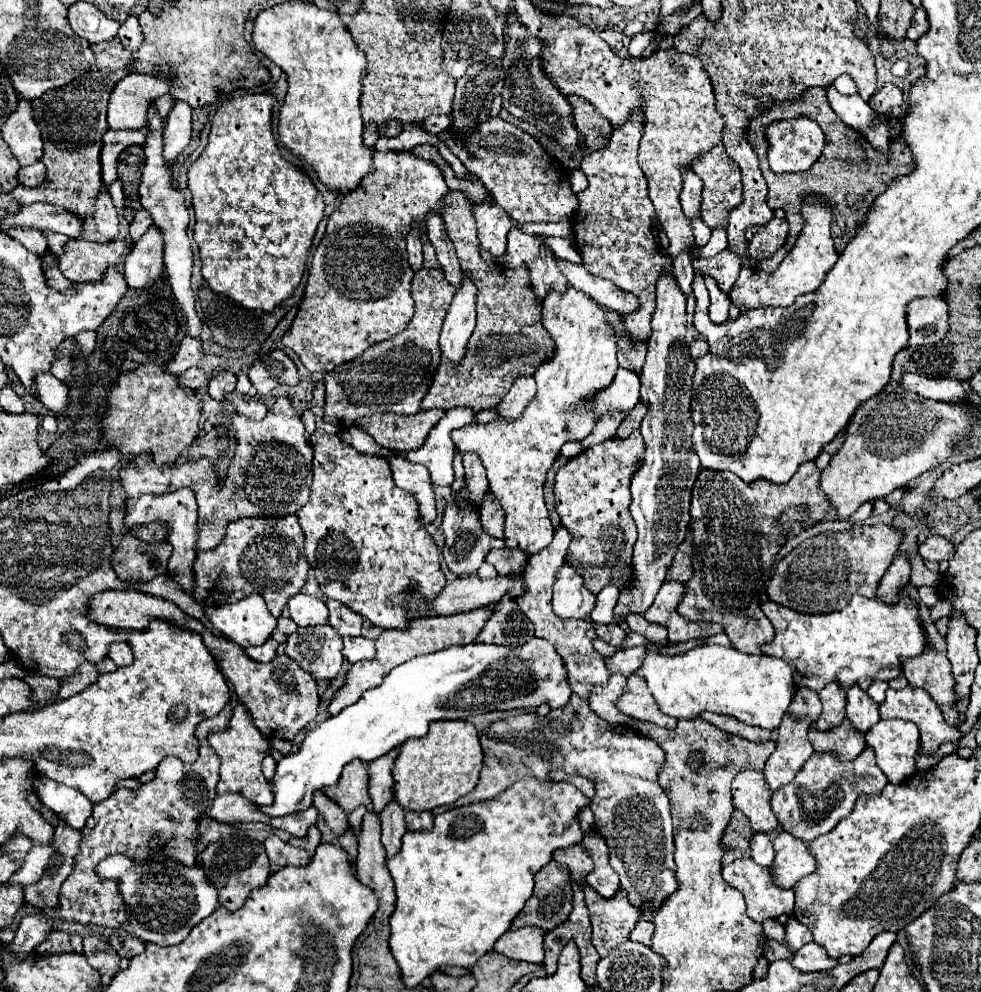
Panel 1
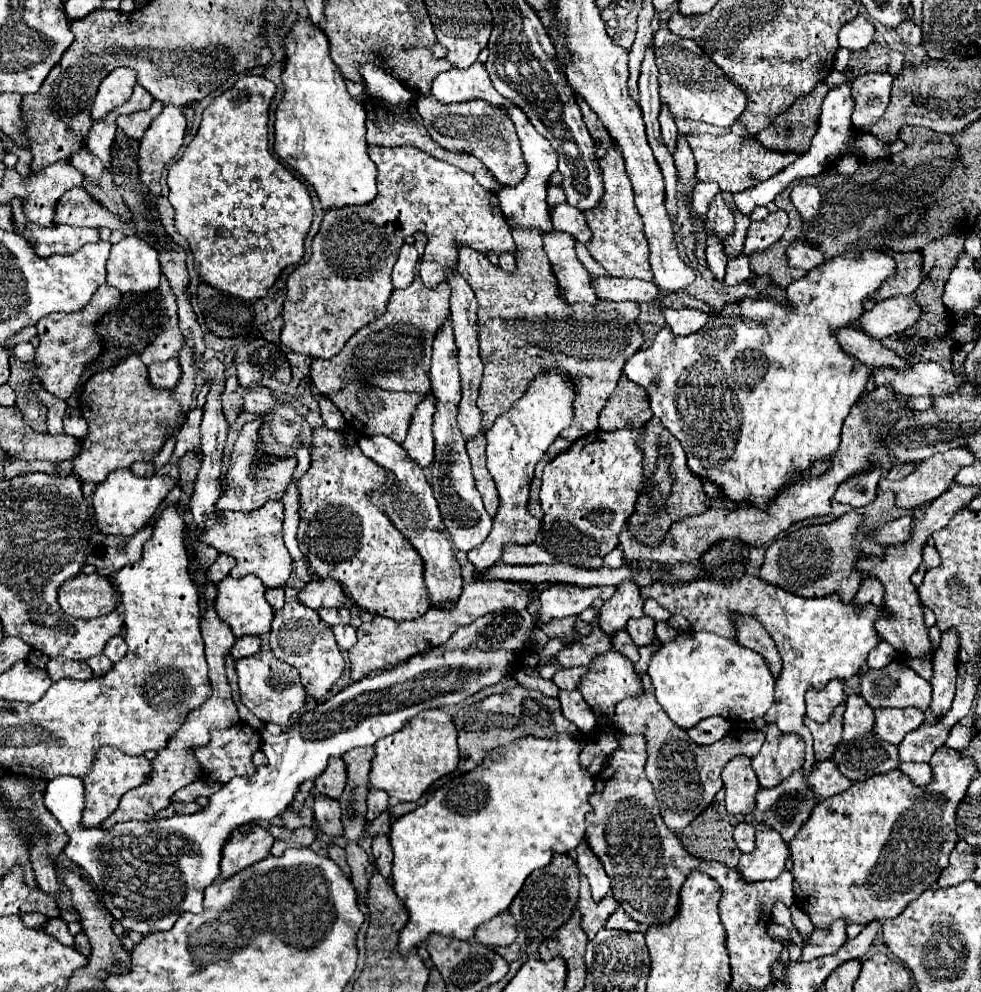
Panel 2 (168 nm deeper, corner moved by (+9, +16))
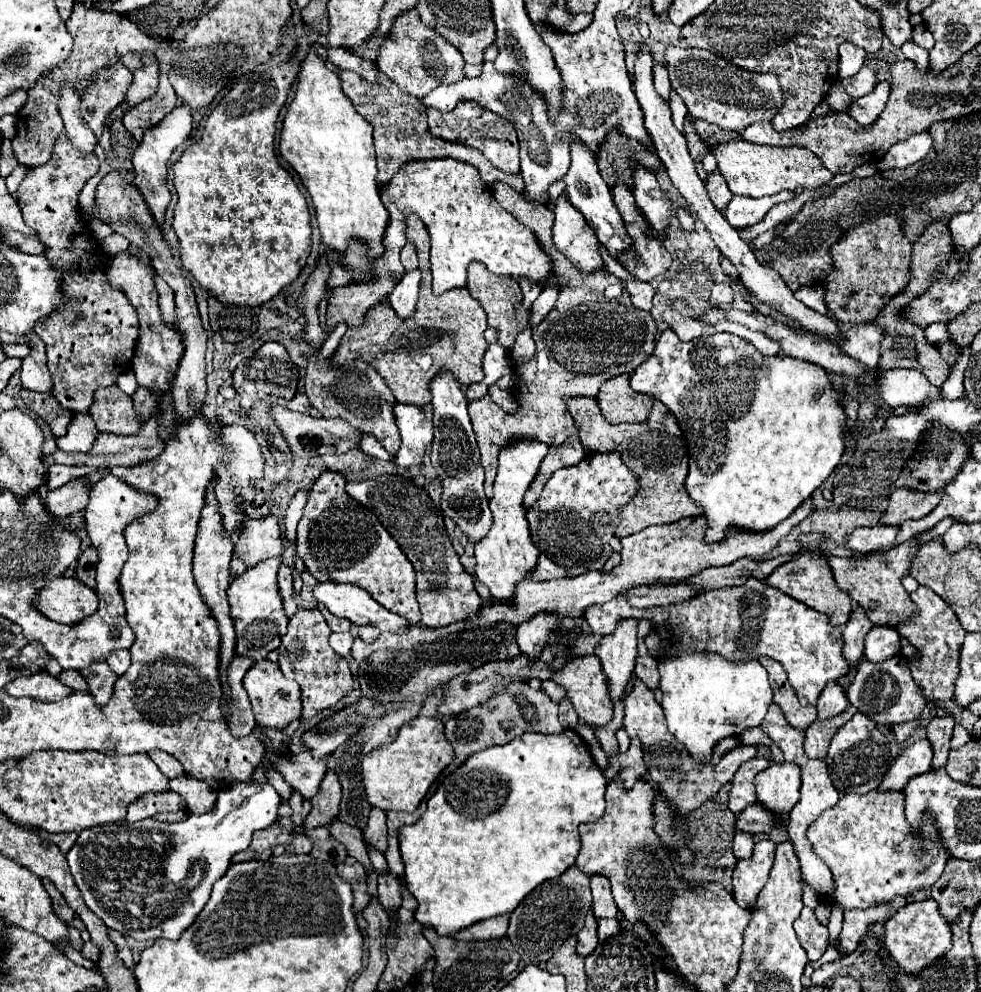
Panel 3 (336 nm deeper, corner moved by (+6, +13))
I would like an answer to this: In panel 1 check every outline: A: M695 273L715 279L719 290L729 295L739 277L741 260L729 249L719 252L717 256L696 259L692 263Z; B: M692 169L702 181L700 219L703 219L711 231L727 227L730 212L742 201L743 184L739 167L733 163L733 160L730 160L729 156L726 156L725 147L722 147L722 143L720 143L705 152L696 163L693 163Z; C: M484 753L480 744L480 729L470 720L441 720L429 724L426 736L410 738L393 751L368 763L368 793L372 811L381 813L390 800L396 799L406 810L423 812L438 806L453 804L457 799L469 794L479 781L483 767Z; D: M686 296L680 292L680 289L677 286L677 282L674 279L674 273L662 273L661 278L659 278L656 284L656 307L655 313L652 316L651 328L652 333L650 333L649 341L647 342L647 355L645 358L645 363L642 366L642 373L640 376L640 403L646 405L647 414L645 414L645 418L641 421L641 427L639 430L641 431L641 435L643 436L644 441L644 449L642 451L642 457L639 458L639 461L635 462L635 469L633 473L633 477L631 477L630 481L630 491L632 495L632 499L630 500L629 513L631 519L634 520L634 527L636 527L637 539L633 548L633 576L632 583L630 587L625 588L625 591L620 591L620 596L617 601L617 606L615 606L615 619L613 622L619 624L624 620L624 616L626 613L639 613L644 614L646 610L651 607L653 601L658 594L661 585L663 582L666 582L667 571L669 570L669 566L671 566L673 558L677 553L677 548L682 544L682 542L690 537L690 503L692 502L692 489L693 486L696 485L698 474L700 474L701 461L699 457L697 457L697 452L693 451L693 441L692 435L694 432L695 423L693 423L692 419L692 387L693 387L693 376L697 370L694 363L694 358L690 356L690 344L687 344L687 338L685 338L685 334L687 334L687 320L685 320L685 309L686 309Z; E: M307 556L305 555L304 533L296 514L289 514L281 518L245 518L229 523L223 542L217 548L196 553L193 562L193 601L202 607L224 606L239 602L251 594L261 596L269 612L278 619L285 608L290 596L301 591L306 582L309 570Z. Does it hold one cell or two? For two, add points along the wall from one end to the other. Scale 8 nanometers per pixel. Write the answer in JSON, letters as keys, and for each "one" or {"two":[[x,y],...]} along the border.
{"A":"one","B":"one","C":{"two":[[400,746],[391,770],[394,798]]},"D":"one","E":"one"}

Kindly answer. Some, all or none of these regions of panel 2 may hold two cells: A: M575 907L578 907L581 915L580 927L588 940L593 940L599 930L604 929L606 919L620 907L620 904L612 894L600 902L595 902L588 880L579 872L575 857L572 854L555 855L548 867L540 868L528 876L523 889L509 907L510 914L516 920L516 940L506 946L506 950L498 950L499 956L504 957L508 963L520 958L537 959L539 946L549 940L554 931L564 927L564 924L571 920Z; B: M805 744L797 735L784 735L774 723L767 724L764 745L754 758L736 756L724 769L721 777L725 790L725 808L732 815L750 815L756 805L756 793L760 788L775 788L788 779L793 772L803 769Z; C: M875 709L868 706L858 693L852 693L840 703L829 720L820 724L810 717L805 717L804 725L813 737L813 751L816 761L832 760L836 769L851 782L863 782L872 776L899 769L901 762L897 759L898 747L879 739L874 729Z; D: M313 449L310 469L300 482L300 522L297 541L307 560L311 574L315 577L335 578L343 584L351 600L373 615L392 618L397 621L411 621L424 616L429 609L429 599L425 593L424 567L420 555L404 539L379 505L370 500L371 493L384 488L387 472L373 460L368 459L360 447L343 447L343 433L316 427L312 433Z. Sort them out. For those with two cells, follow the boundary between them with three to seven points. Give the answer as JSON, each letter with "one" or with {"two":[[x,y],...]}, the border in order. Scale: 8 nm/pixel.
{"A":{"two":[[581,875],[579,877],[577,906]]},"B":{"two":[[751,758],[751,767],[761,787]]},"C":{"two":[[845,703],[839,742],[831,753],[830,758]]},"D":"one"}

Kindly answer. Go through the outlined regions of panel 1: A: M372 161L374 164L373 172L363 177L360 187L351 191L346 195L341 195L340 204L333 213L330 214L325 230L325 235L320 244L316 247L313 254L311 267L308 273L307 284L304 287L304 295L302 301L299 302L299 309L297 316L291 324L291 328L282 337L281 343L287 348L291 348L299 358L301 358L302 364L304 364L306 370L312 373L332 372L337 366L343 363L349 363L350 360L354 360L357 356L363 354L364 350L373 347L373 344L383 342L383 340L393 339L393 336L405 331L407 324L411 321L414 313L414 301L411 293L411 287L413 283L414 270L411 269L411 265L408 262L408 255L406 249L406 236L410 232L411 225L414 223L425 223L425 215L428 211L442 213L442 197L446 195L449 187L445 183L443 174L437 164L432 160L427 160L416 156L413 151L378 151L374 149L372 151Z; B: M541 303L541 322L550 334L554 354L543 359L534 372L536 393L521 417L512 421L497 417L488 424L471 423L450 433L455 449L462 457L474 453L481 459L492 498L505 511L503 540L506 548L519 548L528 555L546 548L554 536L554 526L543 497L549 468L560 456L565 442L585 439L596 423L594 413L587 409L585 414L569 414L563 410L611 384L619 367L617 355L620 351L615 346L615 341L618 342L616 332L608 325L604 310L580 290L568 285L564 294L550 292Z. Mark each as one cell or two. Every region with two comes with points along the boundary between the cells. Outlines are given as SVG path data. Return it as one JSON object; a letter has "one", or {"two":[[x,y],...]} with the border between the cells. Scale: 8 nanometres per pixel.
{"A":"one","B":"one"}

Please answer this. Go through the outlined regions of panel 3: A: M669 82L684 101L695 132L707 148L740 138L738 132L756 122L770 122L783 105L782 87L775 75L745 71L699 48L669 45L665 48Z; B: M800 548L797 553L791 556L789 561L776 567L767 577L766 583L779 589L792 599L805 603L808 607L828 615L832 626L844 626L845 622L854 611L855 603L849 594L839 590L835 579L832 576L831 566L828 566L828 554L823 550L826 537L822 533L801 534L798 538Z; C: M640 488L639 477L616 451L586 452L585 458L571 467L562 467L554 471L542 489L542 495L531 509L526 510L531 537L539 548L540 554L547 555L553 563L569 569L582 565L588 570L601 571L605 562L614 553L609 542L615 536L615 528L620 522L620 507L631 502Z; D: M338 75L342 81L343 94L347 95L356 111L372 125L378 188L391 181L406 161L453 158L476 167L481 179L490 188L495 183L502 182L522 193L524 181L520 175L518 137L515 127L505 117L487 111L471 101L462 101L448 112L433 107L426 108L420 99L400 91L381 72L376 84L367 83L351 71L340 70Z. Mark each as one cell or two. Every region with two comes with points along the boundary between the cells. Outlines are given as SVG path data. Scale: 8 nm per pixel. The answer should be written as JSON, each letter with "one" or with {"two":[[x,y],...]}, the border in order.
{"A":{"two":[[693,121],[695,119],[705,119],[724,130],[737,132]]},"B":"one","C":"one","D":{"two":[[426,108],[427,128],[432,134],[450,142],[471,146],[500,170],[519,174]]}}

